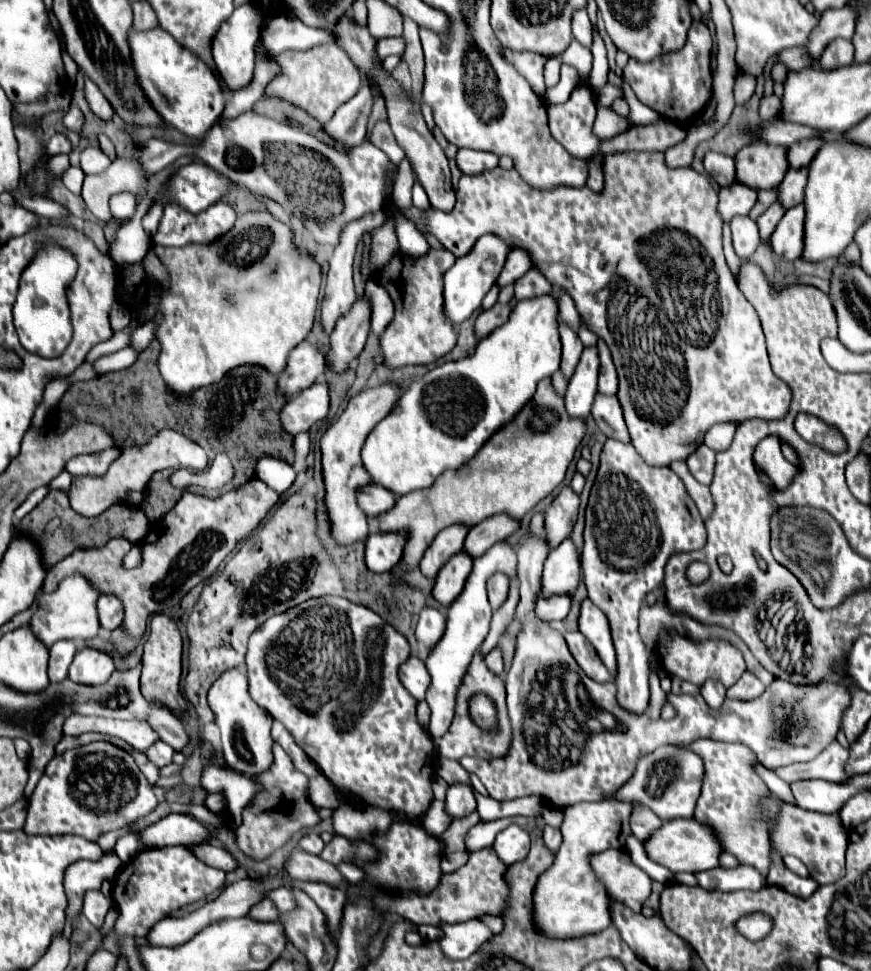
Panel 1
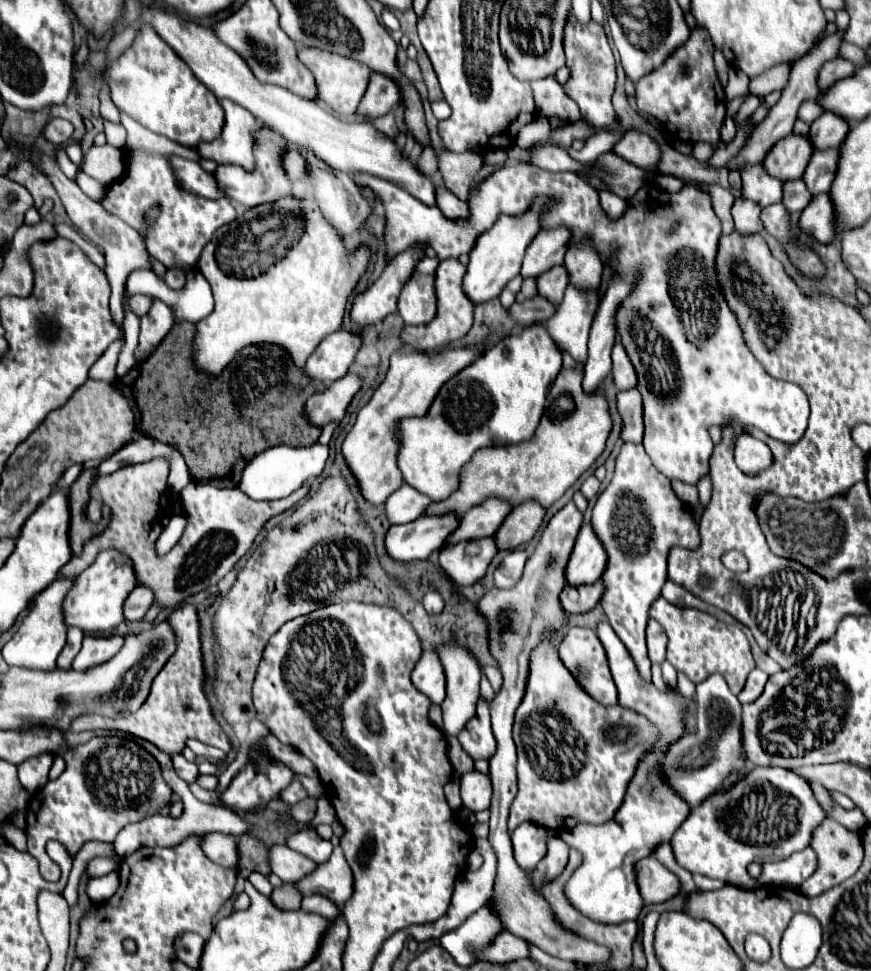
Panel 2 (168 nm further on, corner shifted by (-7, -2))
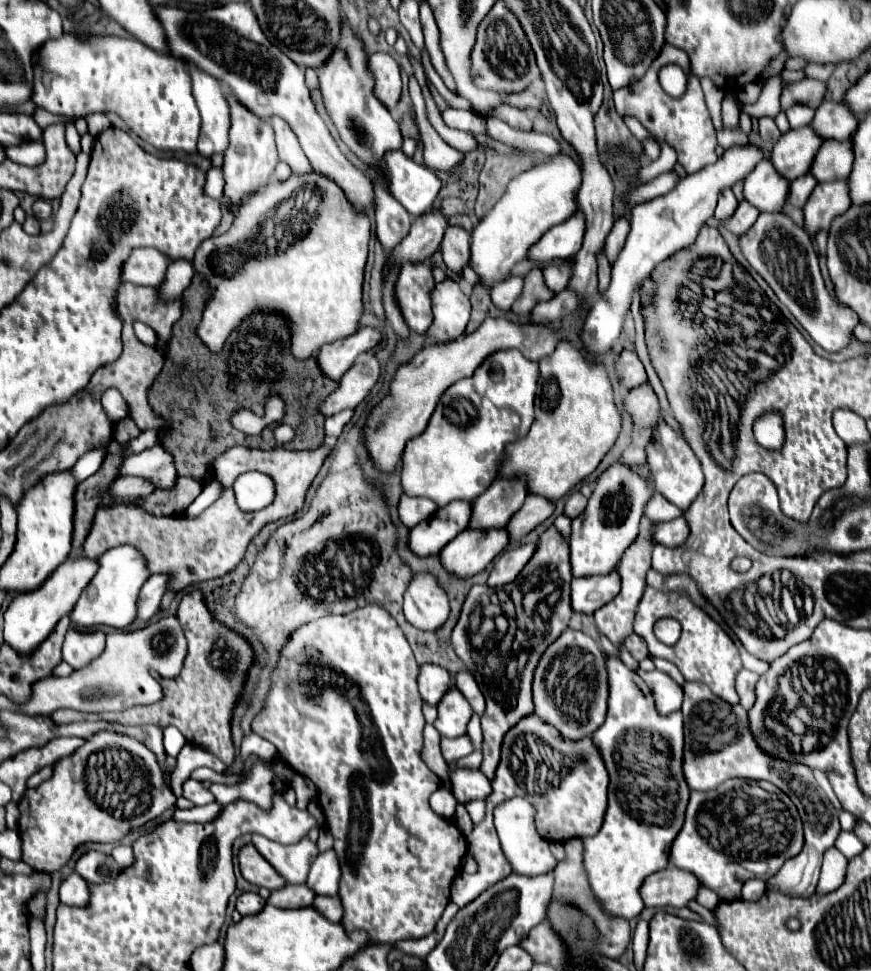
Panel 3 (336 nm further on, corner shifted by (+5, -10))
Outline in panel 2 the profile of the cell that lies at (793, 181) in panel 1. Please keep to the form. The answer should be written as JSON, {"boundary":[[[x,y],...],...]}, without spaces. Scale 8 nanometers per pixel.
{"boundary":[[[829,150],[829,154],[811,156],[801,180],[805,182],[811,196],[819,196],[829,190],[835,172],[837,172],[837,150]]]}

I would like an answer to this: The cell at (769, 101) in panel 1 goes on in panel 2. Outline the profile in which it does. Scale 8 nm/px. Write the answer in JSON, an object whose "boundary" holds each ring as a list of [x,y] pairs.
{"boundary":[[[807,100],[807,102],[803,102],[801,104],[801,108],[799,108],[799,112],[797,112],[797,118],[799,120],[803,120],[803,122],[807,122],[807,124],[811,124],[815,118],[819,118],[823,114],[823,110],[821,110],[821,106],[817,104],[817,100]]]}

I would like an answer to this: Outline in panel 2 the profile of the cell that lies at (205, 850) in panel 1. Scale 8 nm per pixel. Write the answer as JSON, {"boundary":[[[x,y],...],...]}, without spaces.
{"boundary":[[[251,872],[251,874],[249,874],[249,882],[251,882],[261,894],[265,894],[265,896],[269,896],[271,890],[273,890],[273,886],[271,886],[269,880],[267,880],[267,876],[263,876],[263,874],[259,874],[259,872]]]}

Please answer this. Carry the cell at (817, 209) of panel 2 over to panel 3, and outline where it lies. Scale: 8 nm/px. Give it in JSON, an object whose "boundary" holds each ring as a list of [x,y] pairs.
{"boundary":[[[833,180],[817,184],[809,202],[805,204],[805,230],[817,234],[819,230],[829,230],[829,222],[851,206],[849,180]]]}

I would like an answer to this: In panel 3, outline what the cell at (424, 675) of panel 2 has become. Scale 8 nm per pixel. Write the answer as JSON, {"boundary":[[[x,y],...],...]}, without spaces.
{"boundary":[[[423,664],[419,670],[419,694],[427,704],[437,704],[441,702],[441,698],[445,696],[445,690],[449,690],[453,686],[451,682],[451,674],[435,664]]]}

